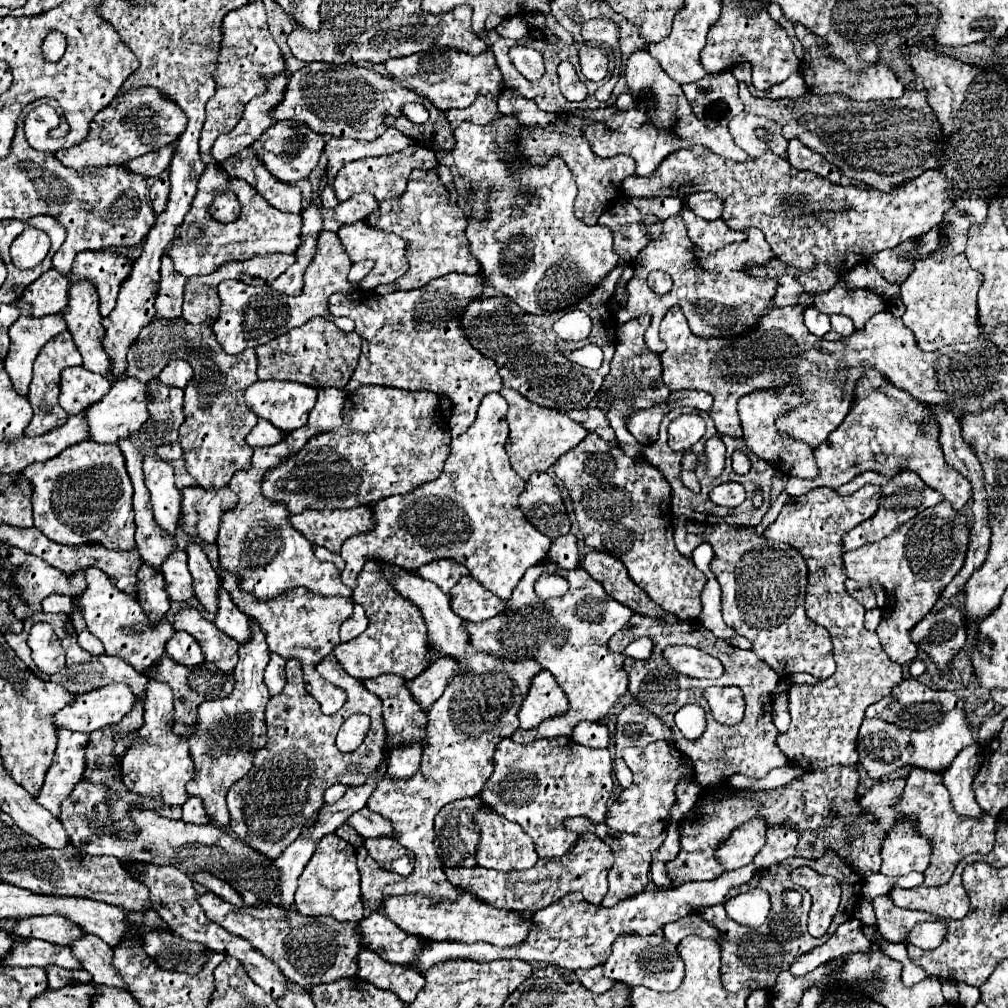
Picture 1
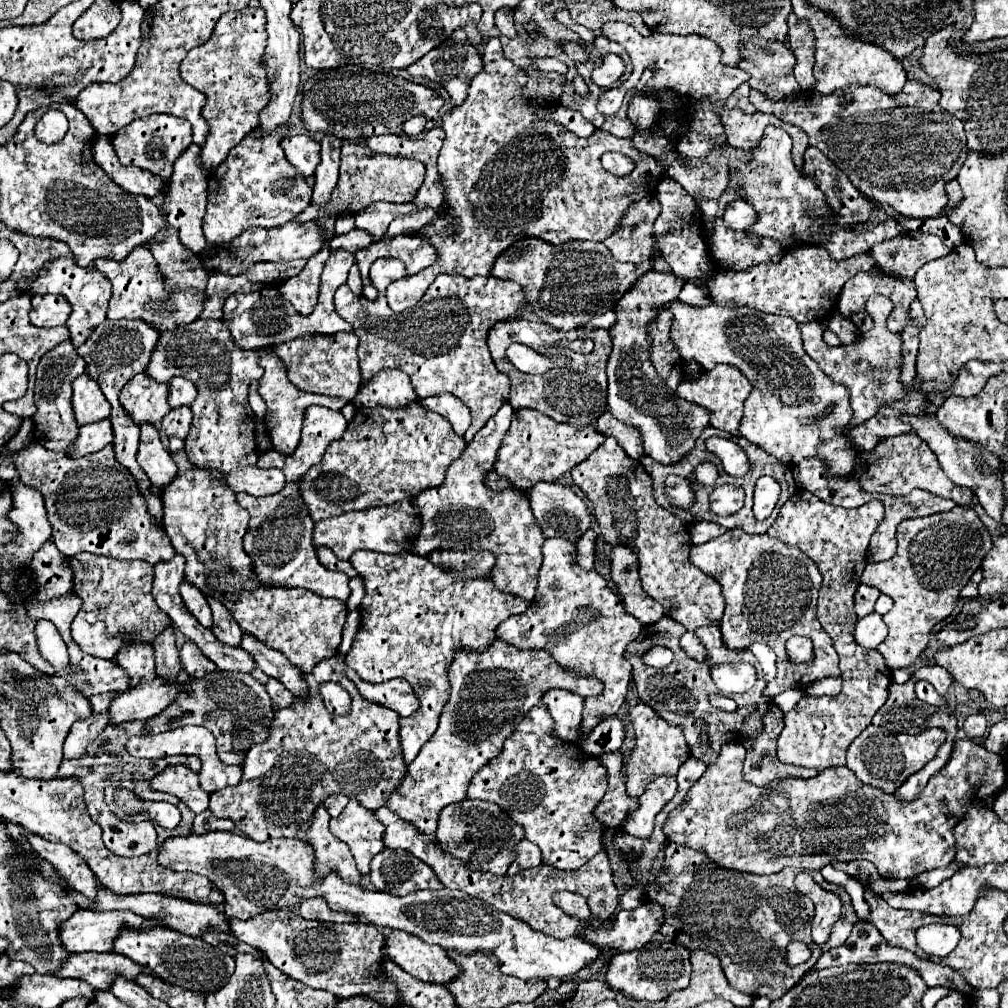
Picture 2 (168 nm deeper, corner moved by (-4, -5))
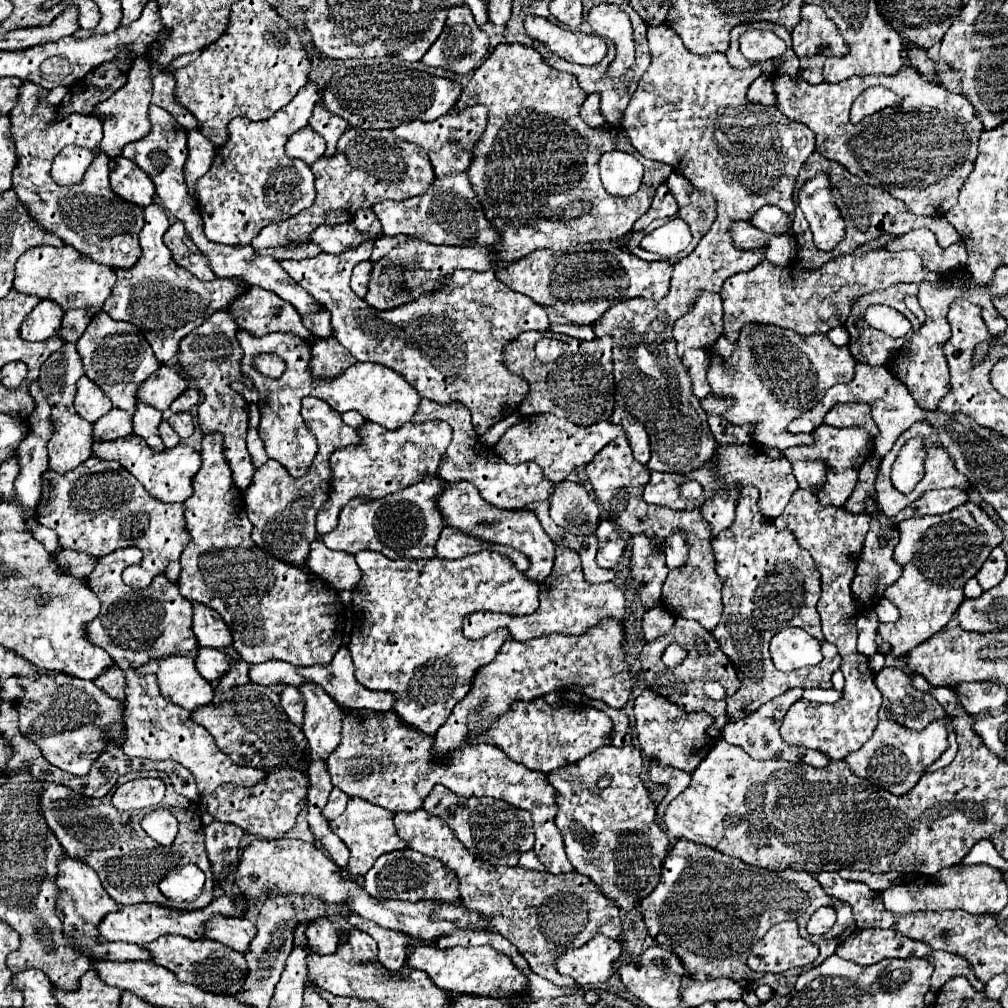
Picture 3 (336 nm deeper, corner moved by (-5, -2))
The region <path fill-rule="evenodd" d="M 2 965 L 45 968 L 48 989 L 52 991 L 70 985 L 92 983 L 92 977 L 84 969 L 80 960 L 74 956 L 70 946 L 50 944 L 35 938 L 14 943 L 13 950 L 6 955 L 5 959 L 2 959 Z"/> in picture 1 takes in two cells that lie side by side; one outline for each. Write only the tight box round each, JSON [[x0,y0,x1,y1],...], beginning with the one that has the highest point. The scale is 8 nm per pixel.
[[2,938,84,970],[45,966,92,991]]

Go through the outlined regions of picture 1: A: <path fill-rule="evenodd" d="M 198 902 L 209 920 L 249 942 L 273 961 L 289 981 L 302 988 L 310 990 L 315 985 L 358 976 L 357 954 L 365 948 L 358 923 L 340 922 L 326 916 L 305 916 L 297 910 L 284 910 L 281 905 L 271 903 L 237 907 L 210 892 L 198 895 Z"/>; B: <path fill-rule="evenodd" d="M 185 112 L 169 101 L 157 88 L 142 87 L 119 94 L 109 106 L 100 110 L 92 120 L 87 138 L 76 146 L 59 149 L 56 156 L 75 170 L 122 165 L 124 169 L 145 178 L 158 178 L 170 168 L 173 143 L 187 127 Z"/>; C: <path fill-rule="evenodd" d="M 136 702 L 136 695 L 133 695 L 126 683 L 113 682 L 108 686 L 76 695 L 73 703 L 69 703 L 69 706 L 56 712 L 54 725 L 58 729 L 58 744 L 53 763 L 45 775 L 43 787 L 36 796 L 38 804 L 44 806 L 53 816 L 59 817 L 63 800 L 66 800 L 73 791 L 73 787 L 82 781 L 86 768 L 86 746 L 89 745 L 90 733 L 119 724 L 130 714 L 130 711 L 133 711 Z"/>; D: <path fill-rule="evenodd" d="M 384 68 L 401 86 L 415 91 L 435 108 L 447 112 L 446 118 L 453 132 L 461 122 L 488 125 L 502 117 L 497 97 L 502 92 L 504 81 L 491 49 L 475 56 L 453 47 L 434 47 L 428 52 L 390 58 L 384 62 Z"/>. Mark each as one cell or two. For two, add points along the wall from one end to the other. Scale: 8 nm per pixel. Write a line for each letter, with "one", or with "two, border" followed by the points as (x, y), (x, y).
A: one
B: two, border (172, 145), (165, 145), (156, 151), (144, 153), (129, 159), (122, 165)
C: two, border (57, 728), (66, 727), (89, 733)
D: two, border (496, 97), (482, 94), (467, 107), (451, 108), (447, 112)

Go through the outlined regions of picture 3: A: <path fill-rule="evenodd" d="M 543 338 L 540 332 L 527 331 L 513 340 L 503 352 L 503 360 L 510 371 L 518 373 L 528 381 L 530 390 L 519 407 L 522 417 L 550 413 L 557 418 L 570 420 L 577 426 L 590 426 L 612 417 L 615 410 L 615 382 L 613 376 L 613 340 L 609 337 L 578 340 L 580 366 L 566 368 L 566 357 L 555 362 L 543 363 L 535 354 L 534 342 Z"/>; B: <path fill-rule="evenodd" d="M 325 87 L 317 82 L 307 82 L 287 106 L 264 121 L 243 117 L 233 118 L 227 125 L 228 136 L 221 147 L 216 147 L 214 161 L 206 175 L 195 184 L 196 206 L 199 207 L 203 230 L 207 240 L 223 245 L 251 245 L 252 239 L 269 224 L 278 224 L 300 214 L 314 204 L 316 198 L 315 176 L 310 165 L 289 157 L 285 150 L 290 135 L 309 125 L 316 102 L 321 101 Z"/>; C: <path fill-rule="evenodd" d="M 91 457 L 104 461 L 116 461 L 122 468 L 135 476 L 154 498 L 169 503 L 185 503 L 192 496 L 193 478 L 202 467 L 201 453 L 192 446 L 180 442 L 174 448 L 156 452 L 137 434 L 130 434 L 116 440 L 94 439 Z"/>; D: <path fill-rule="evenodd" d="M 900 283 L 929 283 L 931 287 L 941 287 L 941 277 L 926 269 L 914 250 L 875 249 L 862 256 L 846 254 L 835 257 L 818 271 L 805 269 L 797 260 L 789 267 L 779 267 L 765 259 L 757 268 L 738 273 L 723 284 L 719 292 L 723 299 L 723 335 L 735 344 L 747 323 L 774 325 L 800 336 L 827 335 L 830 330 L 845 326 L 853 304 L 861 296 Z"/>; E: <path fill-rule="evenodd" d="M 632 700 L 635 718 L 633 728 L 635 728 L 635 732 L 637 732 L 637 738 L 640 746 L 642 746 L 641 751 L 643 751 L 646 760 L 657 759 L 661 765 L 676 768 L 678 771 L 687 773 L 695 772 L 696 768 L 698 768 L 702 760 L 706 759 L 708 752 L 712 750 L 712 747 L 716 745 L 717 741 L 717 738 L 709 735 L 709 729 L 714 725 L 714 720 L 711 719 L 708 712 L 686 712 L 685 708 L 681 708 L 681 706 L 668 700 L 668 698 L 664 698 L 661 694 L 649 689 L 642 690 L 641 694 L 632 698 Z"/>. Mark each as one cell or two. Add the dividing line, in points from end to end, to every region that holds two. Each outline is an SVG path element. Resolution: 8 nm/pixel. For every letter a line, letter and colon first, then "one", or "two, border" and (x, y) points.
A: one
B: one
C: one
D: one
E: one

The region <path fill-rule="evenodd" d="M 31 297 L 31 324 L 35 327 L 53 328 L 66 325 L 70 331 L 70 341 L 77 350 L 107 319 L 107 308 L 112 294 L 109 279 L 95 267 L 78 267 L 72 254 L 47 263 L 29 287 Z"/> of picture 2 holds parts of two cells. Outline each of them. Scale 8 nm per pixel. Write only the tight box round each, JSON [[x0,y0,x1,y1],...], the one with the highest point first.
[[29,254,112,350],[30,294,70,328]]

